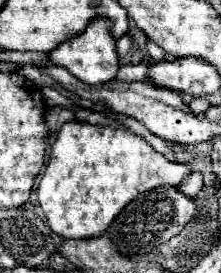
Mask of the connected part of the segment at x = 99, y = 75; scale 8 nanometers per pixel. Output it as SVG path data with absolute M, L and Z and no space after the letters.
M110 20L90 22L90 26L80 36L62 42L48 56L52 58L52 62L56 66L66 68L70 74L74 74L78 80L82 80L86 84L104 84L108 80L114 80L116 72L120 68L120 60L116 54L116 40L110 34Z

